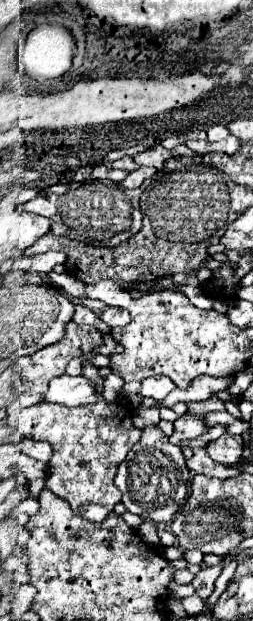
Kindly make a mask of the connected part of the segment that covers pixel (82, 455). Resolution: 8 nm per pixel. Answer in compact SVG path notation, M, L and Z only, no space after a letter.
M90 358L82 362L82 376L86 376L96 386L98 402L76 408L48 402L30 406L22 412L18 430L28 438L48 440L54 448L46 488L64 498L72 506L74 514L80 514L90 522L102 522L122 498L120 490L114 486L116 468L126 458L130 448L140 440L142 430L134 428L132 424L132 408L124 406L120 400L104 400L104 376Z

